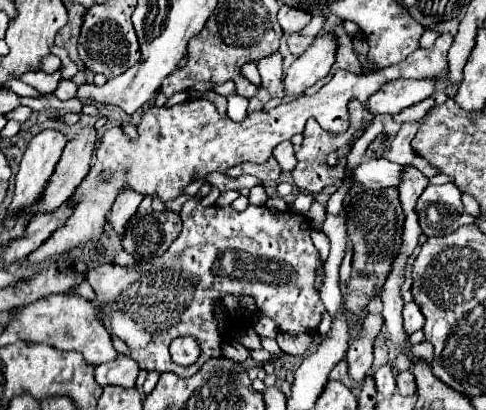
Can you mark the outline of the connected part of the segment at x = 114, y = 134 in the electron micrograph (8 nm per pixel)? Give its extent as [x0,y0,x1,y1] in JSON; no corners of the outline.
[27,34,453,264]

